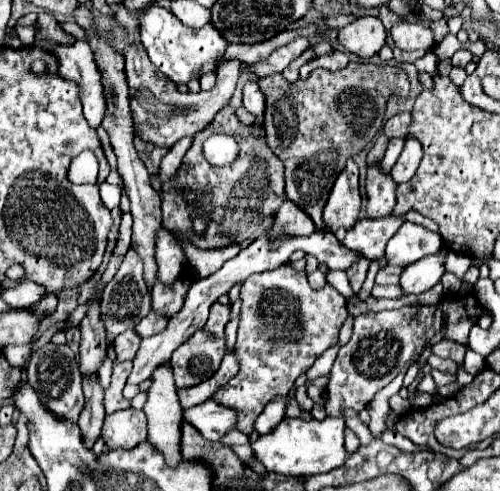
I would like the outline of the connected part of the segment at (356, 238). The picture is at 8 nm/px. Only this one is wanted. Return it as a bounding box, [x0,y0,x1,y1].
[344,214,406,260]

